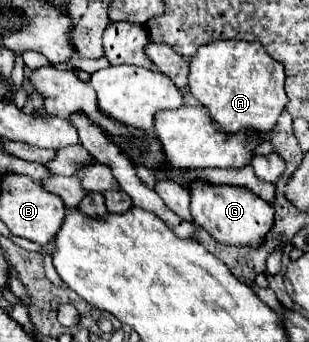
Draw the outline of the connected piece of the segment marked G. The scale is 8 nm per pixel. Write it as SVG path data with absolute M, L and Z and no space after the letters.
M202 180L190 184L190 210L194 224L202 226L214 240L230 246L258 244L262 236L272 228L272 220L274 220L272 204L260 200L254 192L242 186L208 184Z

